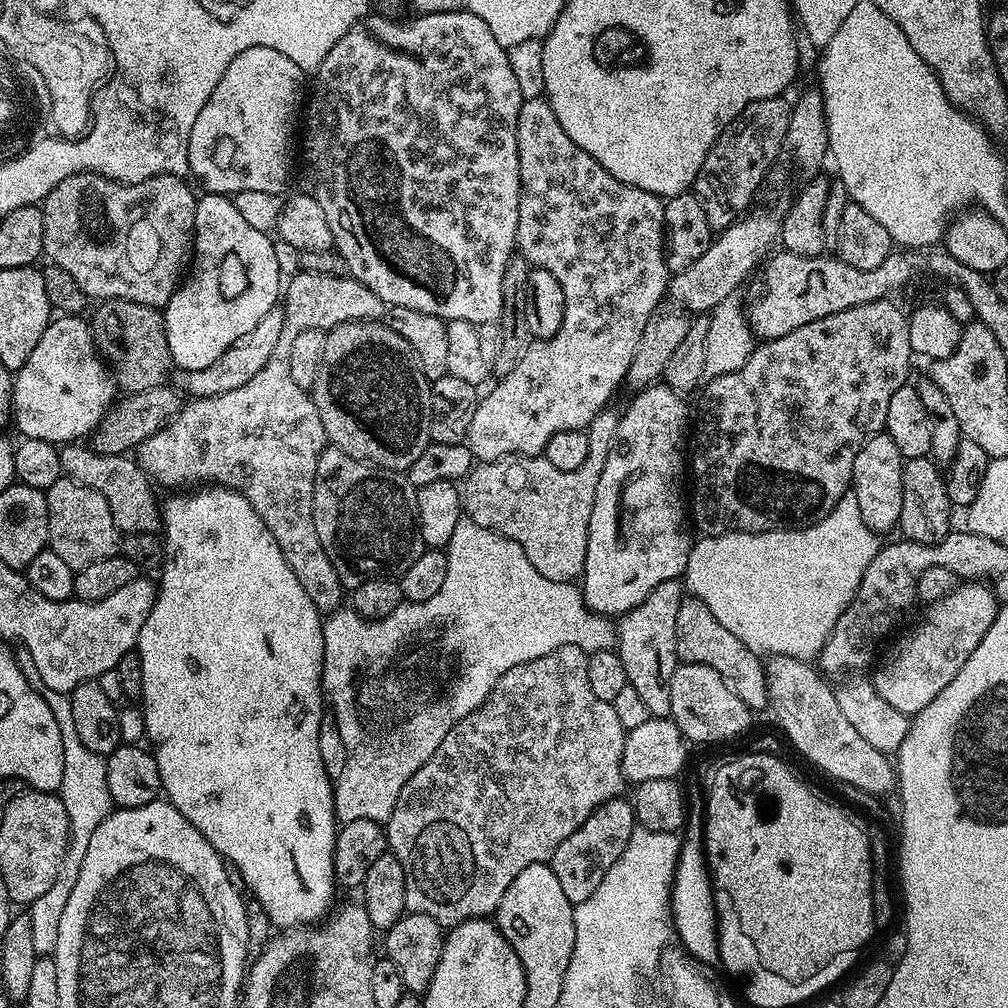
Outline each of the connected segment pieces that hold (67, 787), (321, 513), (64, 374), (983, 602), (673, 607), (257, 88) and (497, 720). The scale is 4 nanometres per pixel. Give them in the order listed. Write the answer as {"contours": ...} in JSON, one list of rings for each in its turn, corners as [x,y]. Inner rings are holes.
{"contours":[[[[33,666],[32,672],[26,673],[24,677],[26,682],[30,682],[30,690],[37,692],[46,706],[50,706],[55,720],[58,721],[58,730],[62,730],[62,782],[58,795],[66,806],[68,815],[68,849],[58,878],[50,882],[50,890],[46,890],[46,894],[42,894],[42,898],[38,898],[27,909],[35,950],[40,954],[52,954],[58,946],[58,926],[62,923],[62,910],[66,910],[70,890],[74,890],[74,882],[78,882],[82,858],[86,858],[86,846],[90,846],[94,830],[98,830],[98,826],[102,826],[104,819],[114,811],[114,805],[106,786],[105,757],[94,754],[94,750],[86,750],[86,746],[82,746],[82,738],[78,738],[78,730],[74,730],[74,714],[70,711],[71,695],[46,686],[42,674],[38,674],[38,666]]],[[[335,446],[325,447],[318,462],[314,478],[314,530],[318,530],[318,542],[322,542],[322,550],[326,550],[341,585],[348,590],[367,580],[399,578],[426,551],[420,523],[416,521],[416,489],[408,483],[407,475],[365,464]]],[[[57,315],[48,323],[44,332],[48,336],[48,344],[44,344],[44,396],[36,396],[36,412],[12,412],[14,428],[16,424],[21,437],[45,440],[57,446],[83,441],[91,437],[100,425],[100,420],[112,407],[118,396],[118,385],[100,353],[96,351],[92,329],[83,315]]],[[[960,582],[955,590],[935,601],[928,612],[925,624],[916,624],[892,649],[884,661],[879,661],[876,676],[871,677],[878,694],[905,714],[922,711],[942,692],[954,674],[966,666],[966,658],[974,654],[978,642],[990,630],[998,611],[996,593],[984,582]]],[[[679,579],[664,580],[638,606],[624,613],[615,621],[616,647],[622,658],[628,684],[642,698],[649,717],[671,717],[670,678],[678,663],[676,658],[676,622],[678,606],[686,599],[686,588]]],[[[270,46],[242,50],[242,54],[226,66],[226,74],[222,74],[222,82],[214,86],[214,94],[210,94],[206,106],[202,106],[202,114],[194,118],[194,130],[190,130],[189,140],[191,175],[196,175],[212,194],[235,194],[242,190],[283,193],[288,184],[288,171],[294,168],[292,131],[295,128],[297,131],[298,113],[305,96],[306,74],[294,66],[286,54],[270,50]]],[[[563,645],[545,657],[506,670],[483,704],[479,704],[473,712],[466,714],[466,718],[454,725],[429,760],[402,786],[392,816],[386,821],[386,835],[388,848],[396,855],[398,862],[402,862],[408,912],[426,914],[444,926],[491,917],[502,902],[506,890],[510,890],[510,882],[514,882],[514,878],[518,878],[526,866],[549,863],[554,850],[558,850],[558,846],[562,846],[562,842],[566,842],[566,838],[570,838],[570,834],[574,834],[574,830],[578,830],[578,826],[582,826],[582,822],[586,822],[592,812],[623,793],[620,791],[626,787],[626,781],[620,767],[622,750],[626,746],[626,730],[622,722],[618,722],[618,714],[614,714],[612,702],[602,702],[602,698],[597,698],[594,690],[590,690],[590,681],[586,678],[587,661],[588,654],[578,646]]]]}

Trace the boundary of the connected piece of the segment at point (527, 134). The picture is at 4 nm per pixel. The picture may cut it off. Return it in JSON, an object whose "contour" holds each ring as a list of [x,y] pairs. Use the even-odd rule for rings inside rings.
{"contour":[[[544,96],[524,99],[518,110],[518,166],[520,167],[520,201],[518,202],[516,246],[519,255],[523,256],[532,268],[550,270],[550,274],[554,274],[554,278],[558,278],[562,290],[568,294],[566,314],[562,318],[562,326],[558,330],[558,334],[554,334],[549,340],[533,339],[526,354],[522,354],[522,358],[510,370],[510,374],[499,377],[495,381],[497,384],[485,396],[483,393],[479,397],[474,410],[474,419],[470,421],[466,443],[473,457],[480,462],[497,460],[503,456],[538,456],[543,453],[546,442],[550,442],[550,438],[554,438],[554,434],[558,434],[562,430],[587,429],[595,416],[609,407],[608,399],[619,388],[622,388],[626,378],[626,370],[630,370],[630,362],[634,362],[634,354],[638,350],[642,330],[646,330],[646,322],[650,322],[652,317],[657,315],[658,309],[661,307],[661,305],[659,306],[660,299],[665,299],[670,279],[666,259],[664,200],[638,186],[630,186],[626,182],[614,178],[614,174],[610,174],[590,154],[586,154],[586,150],[582,150],[582,146],[575,144],[570,138],[570,134],[564,132],[562,122],[558,122],[558,114],[554,114],[554,110],[548,105]]]}

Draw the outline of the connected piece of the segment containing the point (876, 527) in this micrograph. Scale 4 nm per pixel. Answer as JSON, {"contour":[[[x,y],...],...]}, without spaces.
{"contour":[[[886,434],[872,436],[858,450],[858,458],[854,458],[852,486],[850,494],[858,502],[858,511],[862,514],[862,522],[872,532],[883,534],[891,528],[895,529],[902,514],[902,466],[905,459],[898,446],[894,446],[894,438]]]}

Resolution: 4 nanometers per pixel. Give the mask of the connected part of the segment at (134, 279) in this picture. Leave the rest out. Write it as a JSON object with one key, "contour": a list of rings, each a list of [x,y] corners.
{"contour":[[[79,172],[70,178],[62,178],[62,182],[58,182],[58,186],[54,186],[54,190],[50,190],[42,201],[44,209],[44,256],[51,263],[56,264],[62,270],[66,270],[66,274],[70,274],[70,278],[74,278],[74,282],[78,282],[78,286],[82,286],[82,290],[93,301],[129,300],[130,302],[145,304],[151,308],[163,309],[164,305],[168,304],[170,298],[176,293],[182,280],[182,273],[186,268],[186,261],[194,248],[198,196],[197,193],[194,194],[188,189],[188,182],[187,179],[178,176],[155,176],[137,184],[121,184],[118,180],[109,180],[108,177],[100,176],[96,172]]]}

